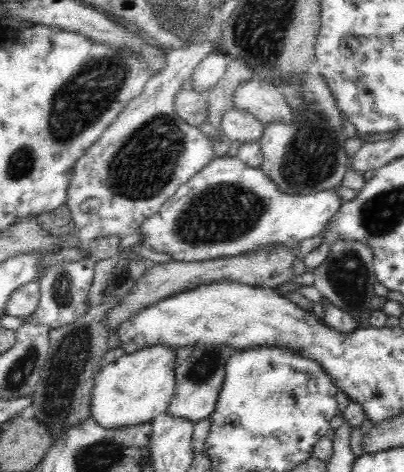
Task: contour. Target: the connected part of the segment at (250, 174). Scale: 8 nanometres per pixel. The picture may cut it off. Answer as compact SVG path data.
M226 155L212 158L200 172L180 186L157 213L142 222L138 233L144 235L141 244L156 252L170 255L174 261L216 260L260 248L278 248L278 246L296 248L302 240L314 238L321 233L342 203L334 187L308 194L284 193L260 167L246 166L237 156Z

